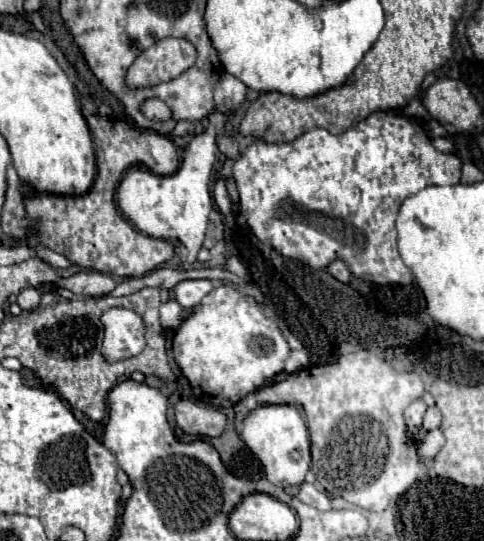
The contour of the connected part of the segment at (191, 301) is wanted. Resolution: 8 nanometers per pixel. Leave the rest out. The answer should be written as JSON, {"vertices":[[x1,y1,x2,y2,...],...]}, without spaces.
{"vertices":[[185,280,181,284,175,286,175,300,183,306,183,308,193,308,197,306,203,296,207,296,213,290,213,282,211,280]]}

